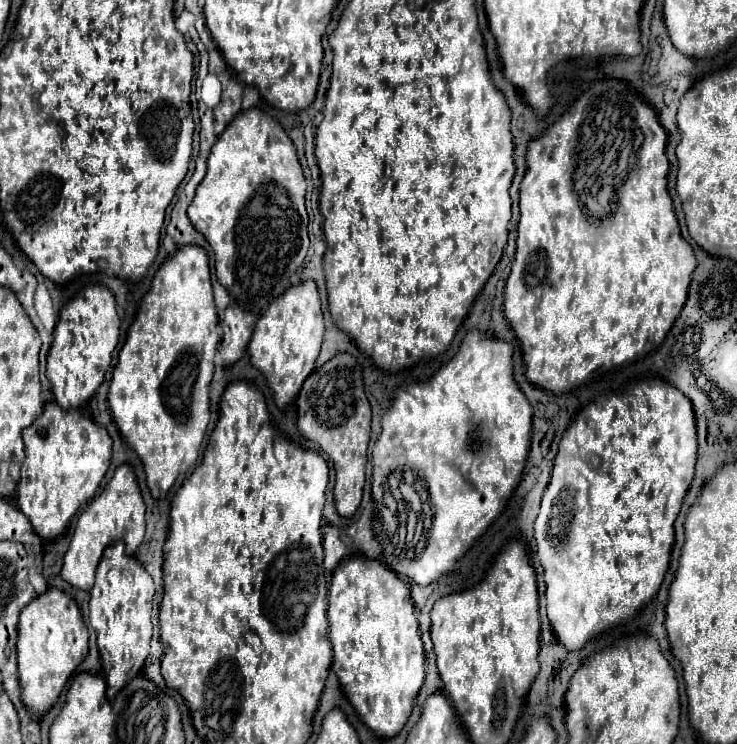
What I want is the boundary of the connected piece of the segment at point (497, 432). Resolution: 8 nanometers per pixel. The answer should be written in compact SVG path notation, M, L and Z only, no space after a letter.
M469 331L459 353L447 363L443 365L435 377L427 383L411 383L409 387L399 387L397 389L397 395L387 411L387 415L383 417L381 425L383 425L383 431L373 447L373 487L371 487L372 496L375 497L375 501L383 502L383 483L387 480L388 476L396 469L403 470L405 467L411 468L416 477L420 477L423 485L428 489L429 501L432 506L433 517L432 525L429 531L429 539L427 539L427 549L423 549L423 553L419 553L419 557L415 561L409 561L409 563L397 563L397 557L395 553L387 555L385 553L385 563L401 577L407 577L407 581L415 583L415 585L431 585L433 581L437 581L439 577L443 575L453 575L459 571L459 559L483 537L483 533L491 527L491 523L495 521L495 517L499 517L499 513L505 511L505 505L511 497L511 493L515 491L515 487L519 485L521 481L521 473L523 473L523 467L525 467L525 461L527 461L527 447L529 447L529 437L531 437L531 417L533 417L533 411L531 411L531 405L527 401L527 397L523 395L523 391L517 387L515 379L513 379L513 361L511 361L511 355L513 355L513 349L509 343L505 341L499 341L499 339L485 339L479 331Z

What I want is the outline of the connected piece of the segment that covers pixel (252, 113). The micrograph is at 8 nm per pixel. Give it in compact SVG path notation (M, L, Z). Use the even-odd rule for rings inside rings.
M259 109L241 111L211 149L207 175L195 193L187 215L191 225L207 239L215 253L215 275L219 283L251 313L261 315L273 299L293 285L293 277L303 265L309 249L305 187L305 175L291 139L277 121Z

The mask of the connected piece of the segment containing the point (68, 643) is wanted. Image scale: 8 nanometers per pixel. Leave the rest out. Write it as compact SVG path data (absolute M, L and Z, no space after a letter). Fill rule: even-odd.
M47 589L35 597L19 617L17 637L17 677L21 685L21 701L39 721L59 699L69 677L89 653L89 631L83 623L81 611L71 595L61 589Z

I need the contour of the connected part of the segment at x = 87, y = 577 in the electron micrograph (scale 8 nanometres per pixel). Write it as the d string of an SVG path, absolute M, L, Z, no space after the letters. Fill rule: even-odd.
M121 465L121 467L117 467L111 481L105 485L103 493L99 497L95 497L87 505L87 509L81 513L77 527L75 527L75 535L69 545L69 551L65 553L65 559L63 559L61 577L75 589L91 591L91 587L95 583L95 569L99 565L99 559L101 559L105 547L111 541L121 539L125 543L127 555L133 555L137 551L137 547L141 545L143 535L145 535L145 503L143 503L141 491L137 487L133 469L129 465Z

